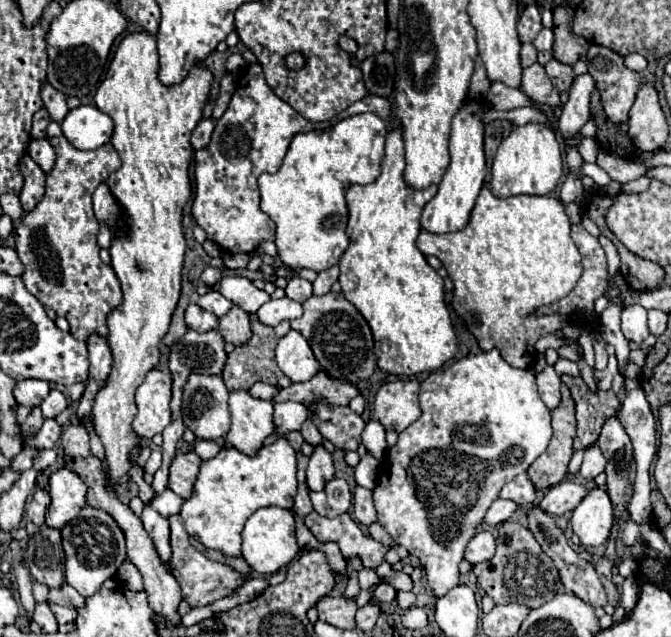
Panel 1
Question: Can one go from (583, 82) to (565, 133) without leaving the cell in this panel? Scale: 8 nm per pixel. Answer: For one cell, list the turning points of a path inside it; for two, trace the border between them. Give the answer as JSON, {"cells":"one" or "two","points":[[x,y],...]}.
{"cells":"one","points":[[565,121]]}

